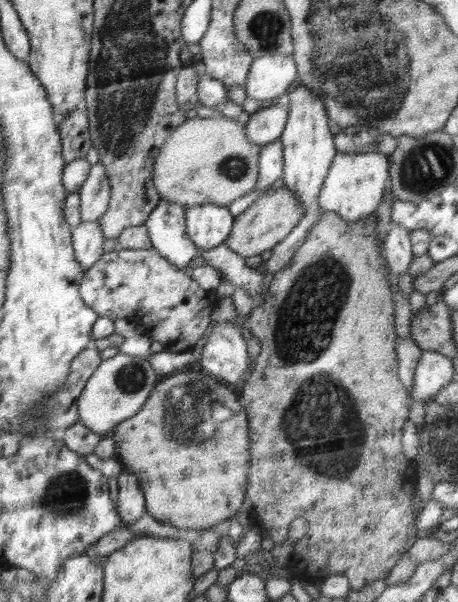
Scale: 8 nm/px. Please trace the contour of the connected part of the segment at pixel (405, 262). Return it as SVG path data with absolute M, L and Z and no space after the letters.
M391 222L389 227L387 236L382 241L383 255L390 271L401 275L408 272L409 264L414 258L409 237L410 231L398 223Z

